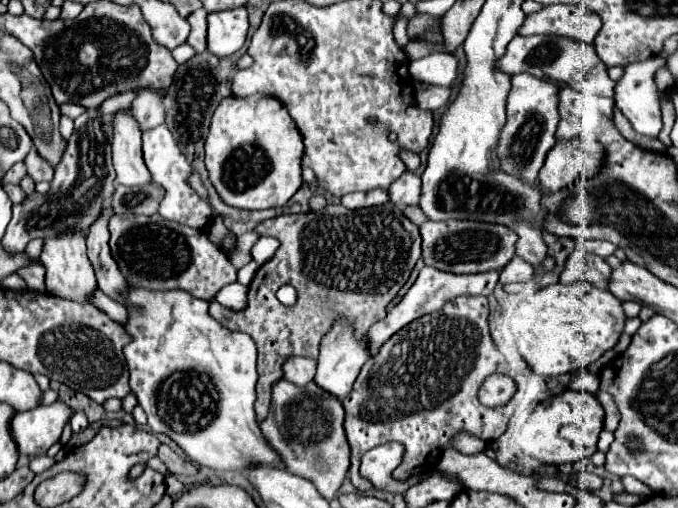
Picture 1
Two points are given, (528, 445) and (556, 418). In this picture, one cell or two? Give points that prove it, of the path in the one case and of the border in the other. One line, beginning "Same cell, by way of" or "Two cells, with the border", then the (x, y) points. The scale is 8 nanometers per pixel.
Same cell, by way of (534, 444)

